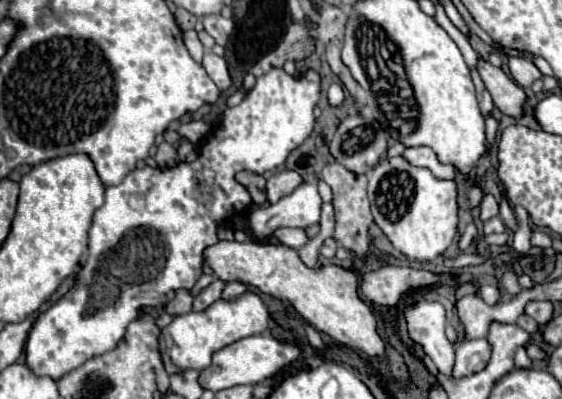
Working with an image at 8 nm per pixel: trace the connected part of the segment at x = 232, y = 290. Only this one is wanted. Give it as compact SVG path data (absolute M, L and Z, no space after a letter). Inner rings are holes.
M226 283L226 289L222 291L222 299L224 301L228 301L228 299L236 299L236 297L240 297L242 293L246 291L246 285L244 283Z

